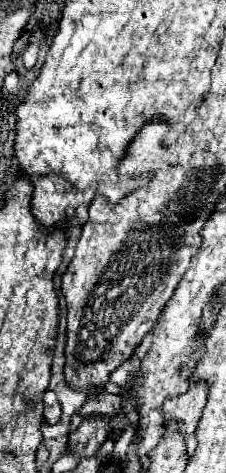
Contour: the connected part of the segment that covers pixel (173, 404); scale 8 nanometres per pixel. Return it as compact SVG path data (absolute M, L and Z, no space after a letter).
M200 380L192 382L186 390L186 394L182 396L176 396L176 398L168 398L164 400L164 418L176 418L178 424L180 424L180 432L184 434L184 440L186 440L186 448L188 448L188 454L192 454L192 450L196 448L196 438L194 438L194 428L196 428L196 422L200 418L200 412L206 404L206 398L208 398L208 386Z

